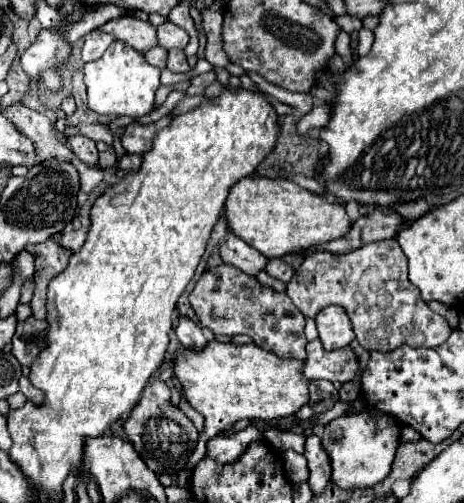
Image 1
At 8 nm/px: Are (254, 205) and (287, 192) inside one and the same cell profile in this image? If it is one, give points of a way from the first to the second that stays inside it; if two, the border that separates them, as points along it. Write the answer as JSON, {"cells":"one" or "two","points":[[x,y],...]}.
{"cells":"one","points":[[271,200]]}

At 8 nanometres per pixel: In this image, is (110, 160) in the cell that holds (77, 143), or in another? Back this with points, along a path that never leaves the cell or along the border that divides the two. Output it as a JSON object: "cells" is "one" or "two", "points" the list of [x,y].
{"cells":"two","points":[[96,142],[96,147],[98,148],[99,153],[100,168]]}

